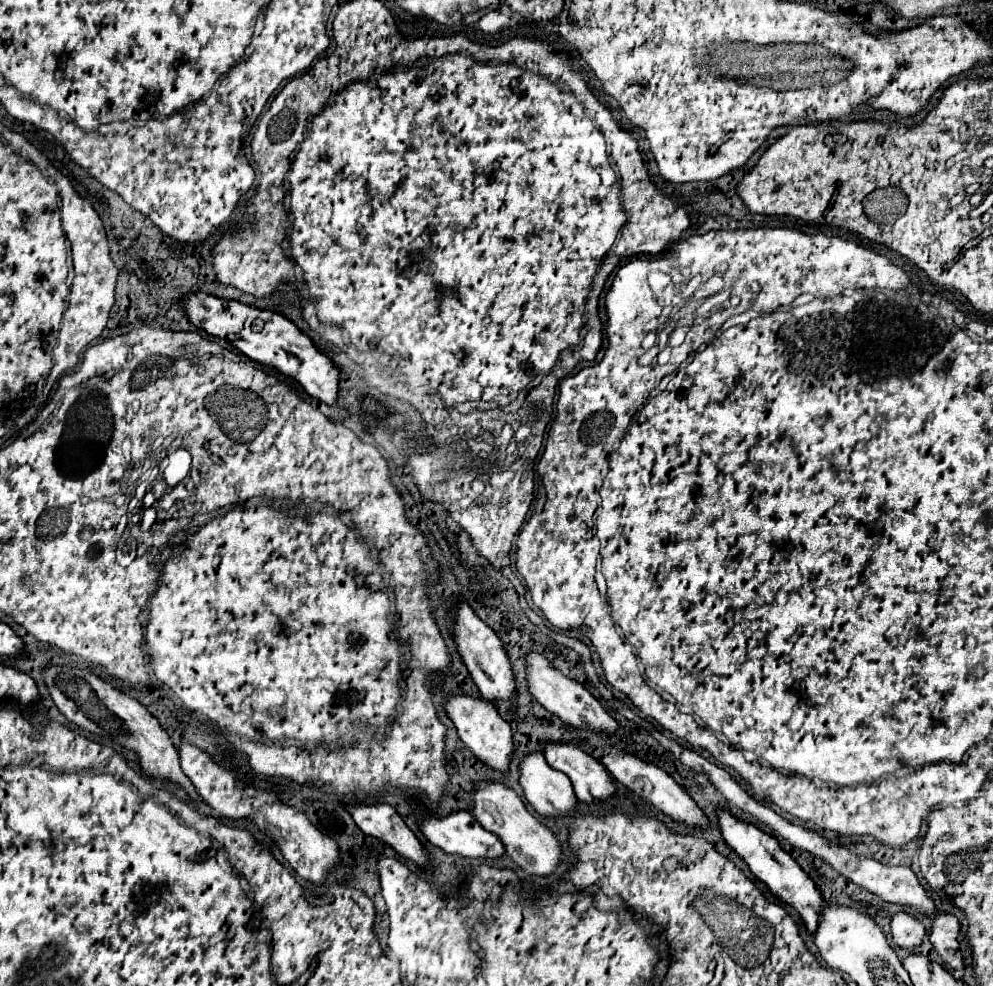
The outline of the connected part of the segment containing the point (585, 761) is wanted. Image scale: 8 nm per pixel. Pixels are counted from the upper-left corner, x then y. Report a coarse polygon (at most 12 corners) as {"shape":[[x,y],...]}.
{"shape":[[547,740],[547,764],[569,776],[581,802],[611,800],[605,766],[571,742]]}

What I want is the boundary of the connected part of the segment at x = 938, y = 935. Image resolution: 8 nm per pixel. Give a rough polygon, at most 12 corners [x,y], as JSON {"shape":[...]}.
{"shape":[[933,918],[929,940],[945,964],[963,970],[959,920]]}

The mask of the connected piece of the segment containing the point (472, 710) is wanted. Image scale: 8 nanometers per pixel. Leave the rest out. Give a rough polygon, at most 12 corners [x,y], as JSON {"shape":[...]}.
{"shape":[[447,698],[445,712],[481,762],[507,772],[513,738],[493,702]]}

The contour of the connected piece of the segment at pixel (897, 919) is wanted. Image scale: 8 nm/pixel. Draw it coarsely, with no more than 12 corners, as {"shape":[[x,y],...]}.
{"shape":[[899,912],[891,918],[897,946],[913,950],[925,936],[915,916]]}

